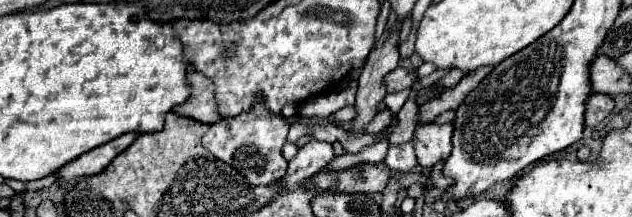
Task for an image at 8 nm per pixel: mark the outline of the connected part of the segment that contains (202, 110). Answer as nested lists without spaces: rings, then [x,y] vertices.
[[[200,72],[188,74],[188,84],[194,88],[188,102],[174,108],[174,114],[188,116],[202,124],[216,124],[222,116],[218,112],[218,104],[214,98],[214,84],[210,78],[202,76]]]

